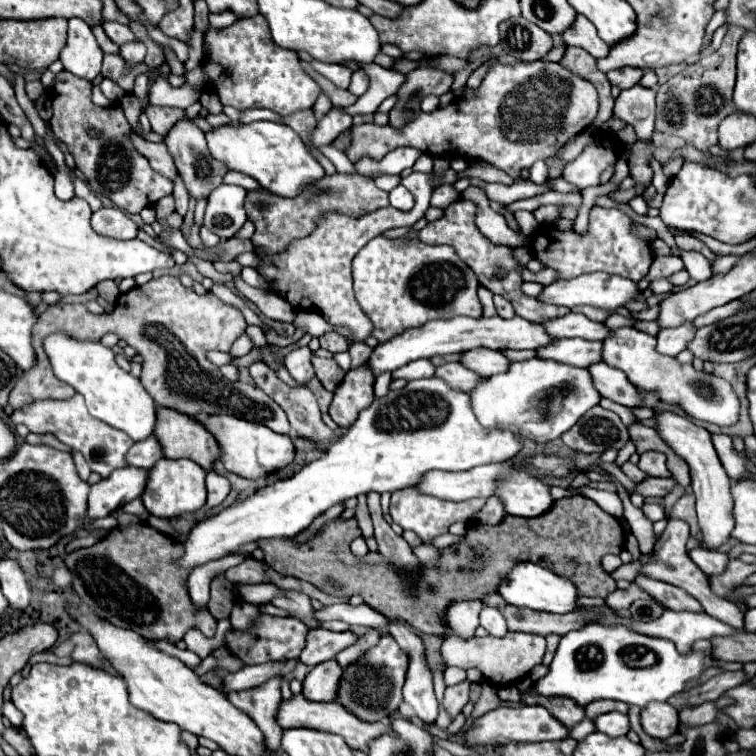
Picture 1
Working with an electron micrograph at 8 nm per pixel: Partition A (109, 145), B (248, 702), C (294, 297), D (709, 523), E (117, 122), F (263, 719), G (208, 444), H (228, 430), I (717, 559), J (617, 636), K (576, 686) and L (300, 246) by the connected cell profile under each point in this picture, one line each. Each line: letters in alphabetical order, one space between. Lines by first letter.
A E
B F
C L
D
G
H
I
J K

